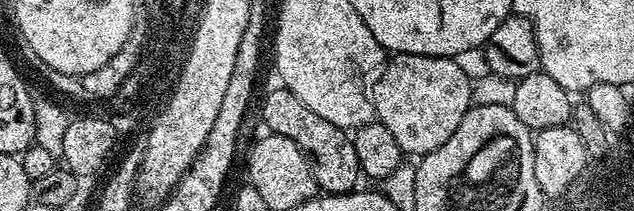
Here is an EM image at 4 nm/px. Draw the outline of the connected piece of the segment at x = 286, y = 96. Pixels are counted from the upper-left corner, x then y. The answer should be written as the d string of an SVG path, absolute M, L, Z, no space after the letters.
M283 87L272 89L264 97L264 106L261 107L260 113L268 124L268 133L277 133L292 139L308 157L317 190L325 194L350 193L359 186L356 184L362 181L362 174L358 163L358 151L354 151L351 136L345 130L334 127L334 123L327 119L314 115L314 111L310 111L310 107L306 107L306 103L298 99L298 95Z

